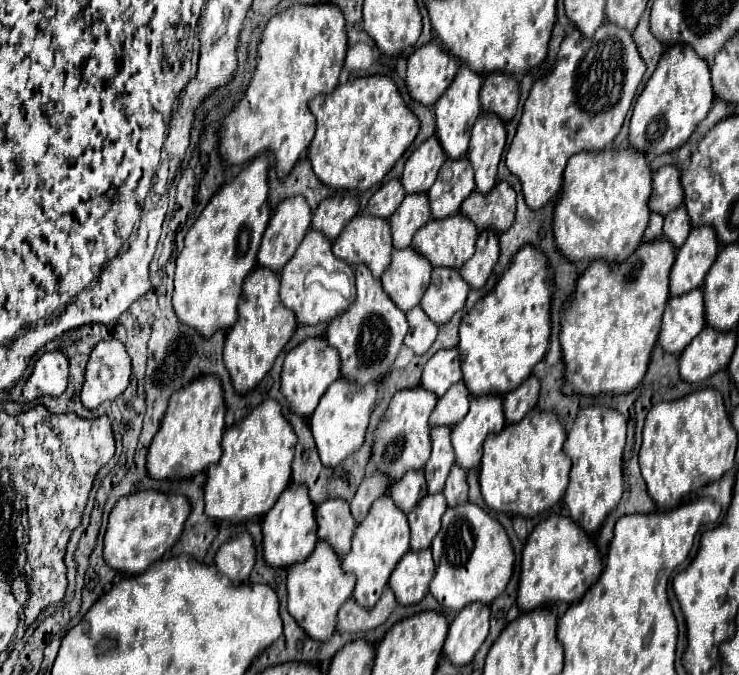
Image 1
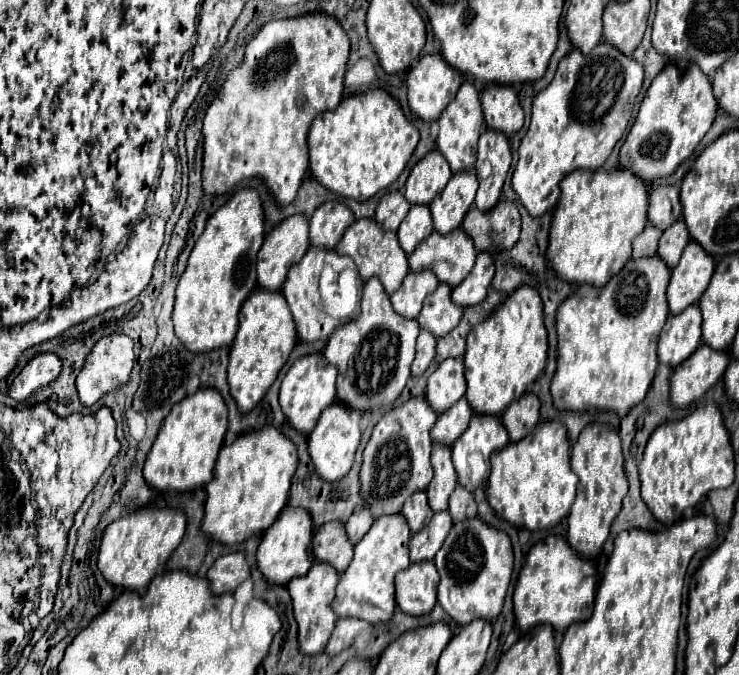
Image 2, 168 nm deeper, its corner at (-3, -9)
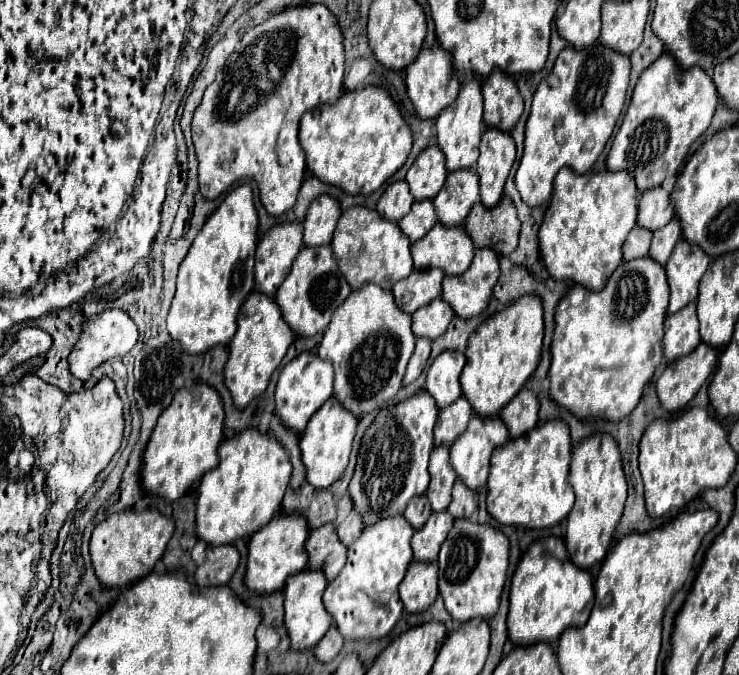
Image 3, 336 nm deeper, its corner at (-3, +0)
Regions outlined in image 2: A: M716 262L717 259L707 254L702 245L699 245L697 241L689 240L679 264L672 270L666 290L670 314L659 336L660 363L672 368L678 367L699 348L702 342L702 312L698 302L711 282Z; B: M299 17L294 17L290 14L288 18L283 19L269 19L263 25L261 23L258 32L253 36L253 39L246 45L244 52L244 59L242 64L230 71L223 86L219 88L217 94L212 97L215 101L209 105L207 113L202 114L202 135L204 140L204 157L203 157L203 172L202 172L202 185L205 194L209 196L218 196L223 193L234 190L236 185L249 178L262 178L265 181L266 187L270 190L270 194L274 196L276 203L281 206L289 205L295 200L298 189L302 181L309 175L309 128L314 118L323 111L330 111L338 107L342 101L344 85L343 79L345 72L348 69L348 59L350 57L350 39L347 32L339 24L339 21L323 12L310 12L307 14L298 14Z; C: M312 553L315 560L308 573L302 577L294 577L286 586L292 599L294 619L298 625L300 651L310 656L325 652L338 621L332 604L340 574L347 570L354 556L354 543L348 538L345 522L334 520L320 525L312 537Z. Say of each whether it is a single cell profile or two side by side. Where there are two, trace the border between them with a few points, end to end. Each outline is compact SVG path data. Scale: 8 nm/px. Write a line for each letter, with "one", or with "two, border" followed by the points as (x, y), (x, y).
A: two, border (697, 304), (691, 304), (678, 313), (670, 314)
B: one
C: two, border (315, 560), (326, 561), (339, 574)

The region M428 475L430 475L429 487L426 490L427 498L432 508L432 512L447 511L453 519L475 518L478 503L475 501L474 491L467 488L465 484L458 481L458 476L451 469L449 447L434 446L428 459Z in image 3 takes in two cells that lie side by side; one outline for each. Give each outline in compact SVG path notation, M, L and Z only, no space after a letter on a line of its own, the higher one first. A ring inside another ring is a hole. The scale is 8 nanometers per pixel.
M434 446L428 459L429 487L426 490L432 512L444 512L451 504L452 489L458 476L451 469L449 447Z
M456 481L452 489L451 504L446 508L446 511L453 516L453 519L475 518L478 508L475 498L474 491L471 491L460 481Z

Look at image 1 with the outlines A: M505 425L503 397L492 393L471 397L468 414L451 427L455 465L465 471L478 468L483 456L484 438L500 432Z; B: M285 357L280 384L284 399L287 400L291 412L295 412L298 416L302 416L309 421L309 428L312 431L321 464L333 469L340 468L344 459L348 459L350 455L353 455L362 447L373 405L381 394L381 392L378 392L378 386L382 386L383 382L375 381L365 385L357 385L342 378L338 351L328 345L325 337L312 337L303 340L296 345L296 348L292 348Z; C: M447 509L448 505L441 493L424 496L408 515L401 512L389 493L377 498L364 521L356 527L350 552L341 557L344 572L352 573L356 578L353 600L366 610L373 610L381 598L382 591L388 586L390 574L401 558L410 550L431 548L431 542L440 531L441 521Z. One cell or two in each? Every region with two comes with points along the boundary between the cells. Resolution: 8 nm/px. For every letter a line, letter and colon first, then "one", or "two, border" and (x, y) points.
A: one
B: two, border (340, 377), (319, 398), (309, 419)
C: two, border (407, 515), (410, 531), (408, 543), (410, 549)

